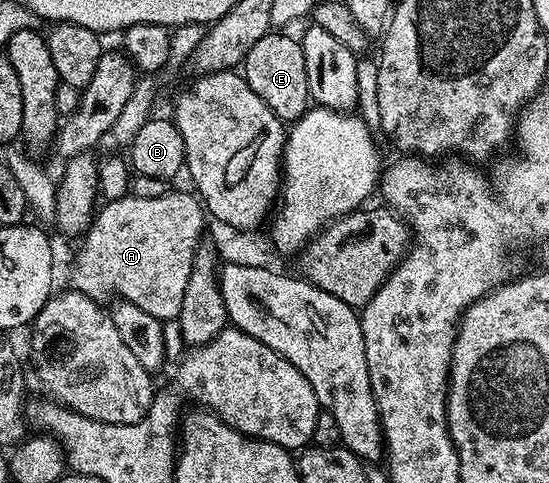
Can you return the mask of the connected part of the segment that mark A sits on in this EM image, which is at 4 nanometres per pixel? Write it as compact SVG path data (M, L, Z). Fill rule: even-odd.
M168 191L157 199L128 195L106 202L82 238L83 246L71 265L70 288L100 303L114 297L137 303L158 321L178 318L194 253L205 233L203 217L204 206L191 191Z

